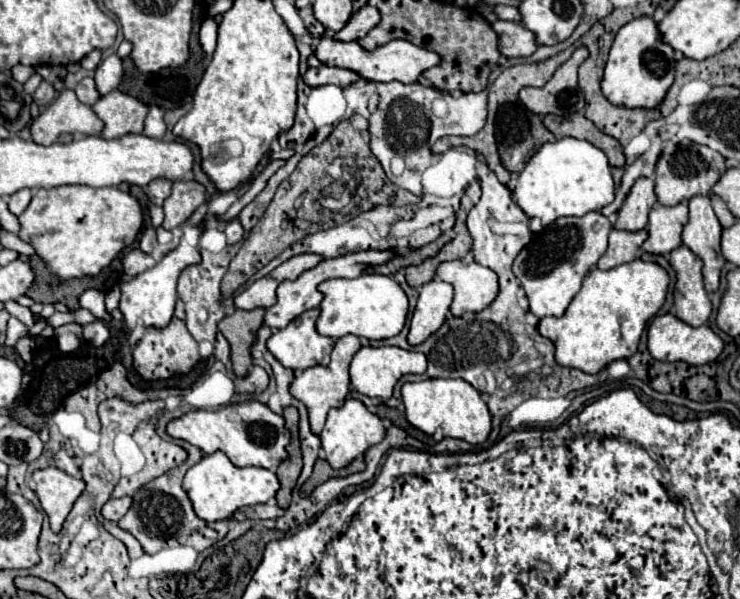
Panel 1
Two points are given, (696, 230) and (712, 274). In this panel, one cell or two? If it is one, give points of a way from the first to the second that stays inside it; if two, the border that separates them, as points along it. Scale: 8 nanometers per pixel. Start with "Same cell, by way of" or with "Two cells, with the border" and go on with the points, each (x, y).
Same cell, by way of (708, 267)

